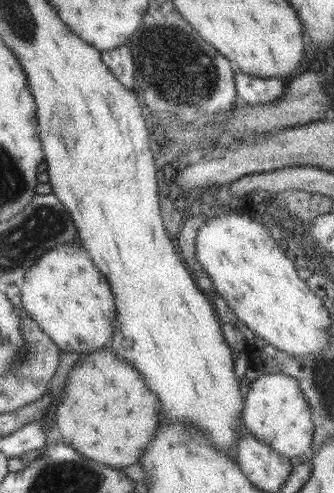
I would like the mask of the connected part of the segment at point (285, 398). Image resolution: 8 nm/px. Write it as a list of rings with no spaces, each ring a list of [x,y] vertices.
[[[258,374],[250,388],[246,388],[240,410],[242,430],[258,442],[266,444],[278,454],[294,461],[298,456],[311,455],[313,424],[311,412],[305,396],[300,391],[298,381],[285,374]]]

